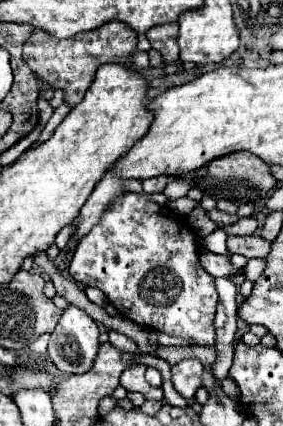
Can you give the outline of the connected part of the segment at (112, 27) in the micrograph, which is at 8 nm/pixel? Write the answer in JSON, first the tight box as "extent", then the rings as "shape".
{"extent":[23,21,137,105],"shape":[[[109,21],[93,31],[75,35],[71,39],[57,39],[43,29],[35,29],[23,47],[23,59],[51,87],[59,87],[65,91],[65,103],[77,105],[83,99],[89,85],[93,83],[95,71],[103,63],[119,61],[133,67],[129,55],[135,49],[137,49],[137,33],[131,27],[127,27],[127,23],[123,21]]]}

